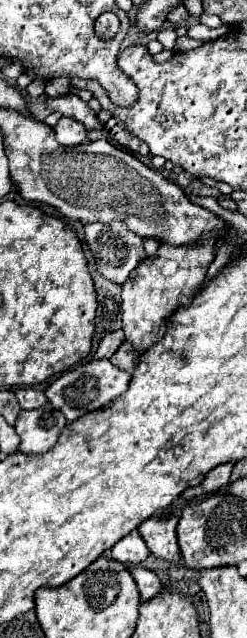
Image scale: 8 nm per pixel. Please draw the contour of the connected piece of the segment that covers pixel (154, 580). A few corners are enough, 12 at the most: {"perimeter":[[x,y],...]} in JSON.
{"perimeter":[[132,565],[130,573],[138,585],[142,601],[160,593],[156,573]]}

